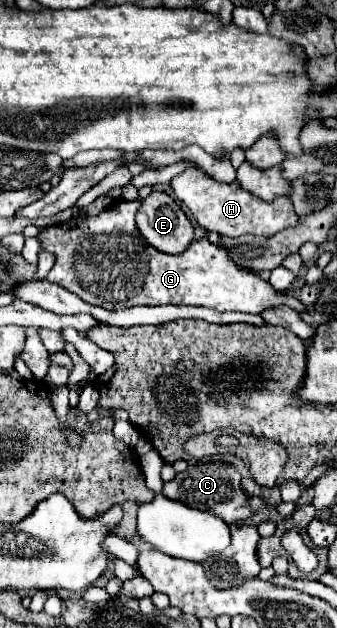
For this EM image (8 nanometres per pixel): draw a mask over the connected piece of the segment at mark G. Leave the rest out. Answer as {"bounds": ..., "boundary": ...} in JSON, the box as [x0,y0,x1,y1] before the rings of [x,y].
{"bounds":[39,200,305,314],"boundary":[[[115,200],[111,208],[107,208],[103,214],[89,218],[89,216],[77,216],[69,220],[69,230],[43,230],[39,234],[39,240],[43,242],[43,250],[53,252],[57,256],[57,262],[53,270],[49,272],[47,280],[67,288],[69,292],[77,294],[83,302],[101,306],[105,310],[125,310],[131,306],[161,306],[161,304],[175,304],[175,306],[205,306],[205,308],[215,308],[219,312],[225,310],[237,310],[237,312],[251,312],[251,314],[261,314],[267,308],[273,306],[289,306],[297,312],[305,310],[299,298],[277,292],[267,280],[259,276],[259,272],[251,272],[239,264],[235,264],[225,250],[219,246],[211,244],[207,238],[195,240],[183,254],[169,256],[161,254],[159,250],[153,250],[141,238],[137,226],[135,226],[135,214],[139,210],[139,202],[125,202],[125,200]]]}

